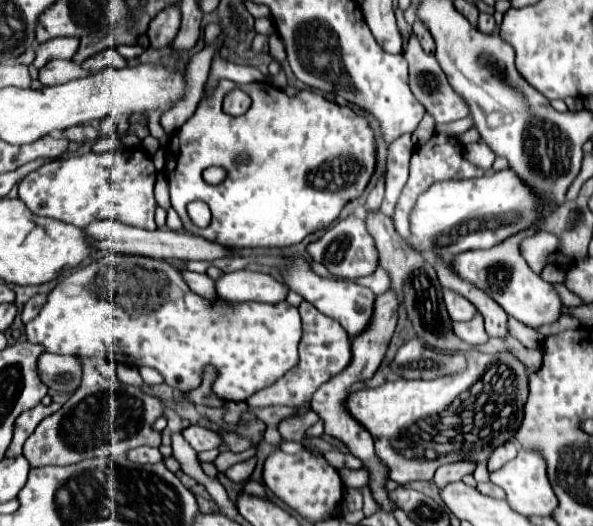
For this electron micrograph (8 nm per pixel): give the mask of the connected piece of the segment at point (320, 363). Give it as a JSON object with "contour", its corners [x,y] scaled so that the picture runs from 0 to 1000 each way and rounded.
{"contour":[[[511,572],[504,580],[508,610],[511,610],[511,641],[504,652],[504,690],[481,713],[481,721],[470,721],[460,728],[460,736],[447,736],[447,743],[433,743],[433,751],[423,751],[417,759],[420,774],[457,774],[457,770],[484,770],[484,774],[508,774],[524,759],[524,751],[551,728],[562,713],[575,709],[589,694],[592,683],[592,652],[585,629],[562,610],[558,603],[538,595],[524,576]]]}

